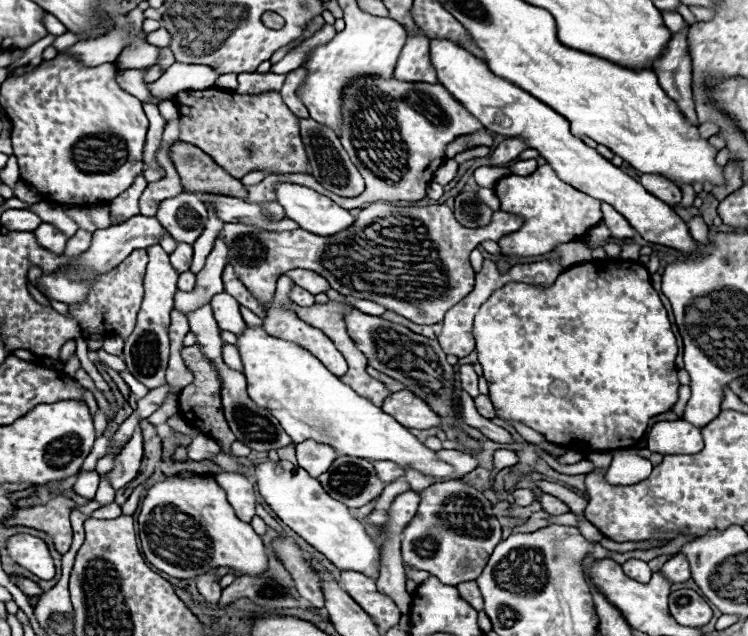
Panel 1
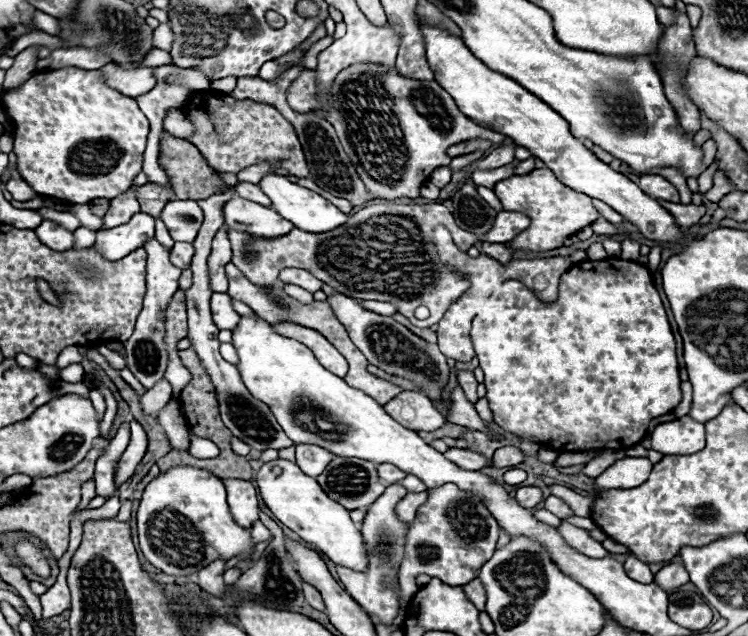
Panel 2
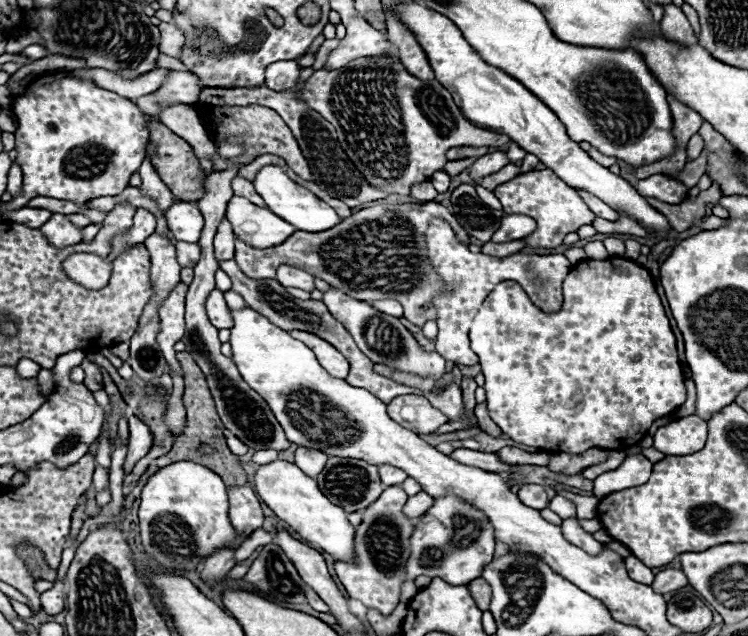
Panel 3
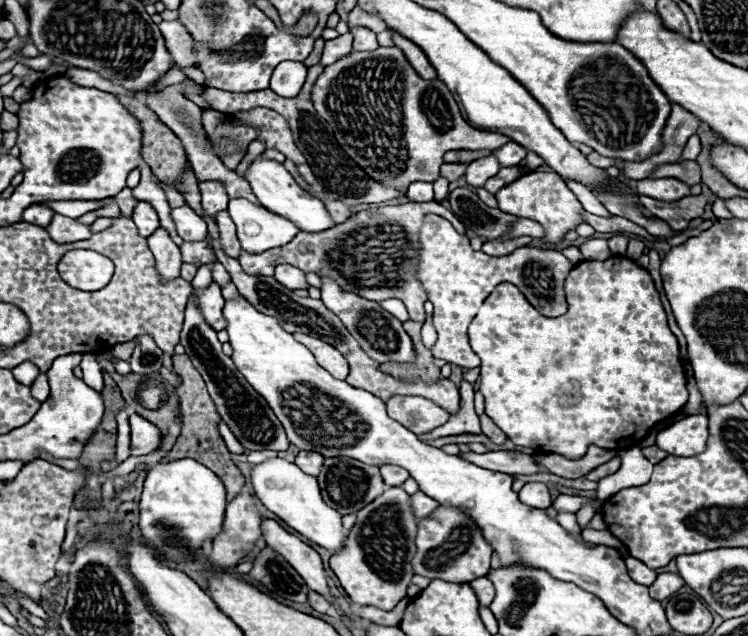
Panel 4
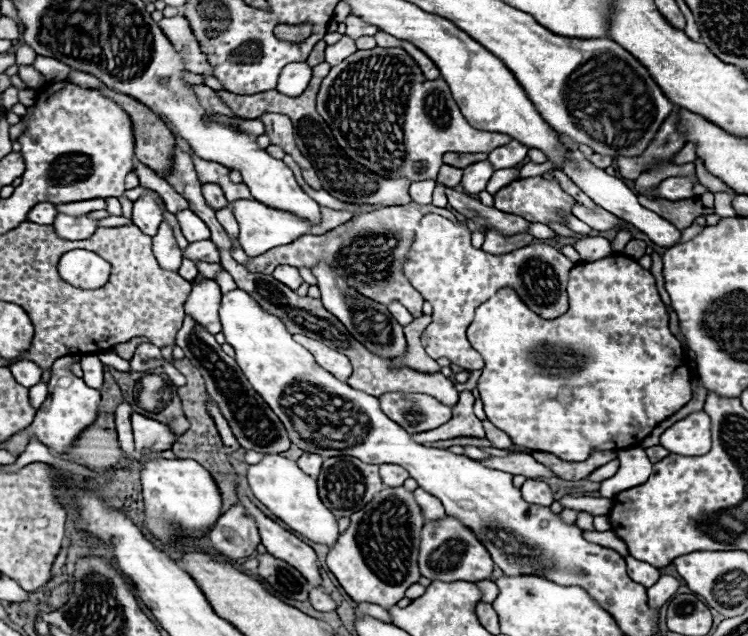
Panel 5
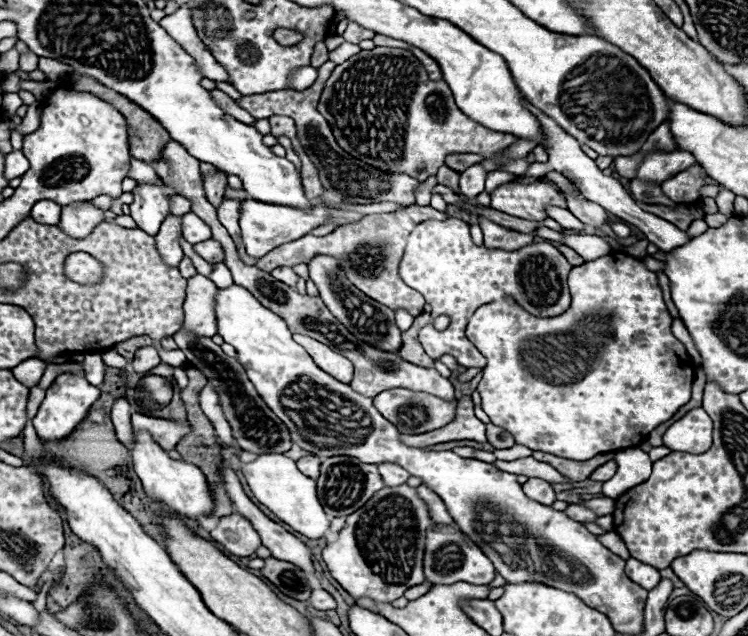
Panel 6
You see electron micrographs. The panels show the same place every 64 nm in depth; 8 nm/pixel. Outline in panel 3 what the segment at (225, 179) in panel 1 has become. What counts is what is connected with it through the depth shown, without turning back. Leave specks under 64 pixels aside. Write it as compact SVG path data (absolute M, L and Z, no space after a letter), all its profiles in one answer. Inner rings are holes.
M146 116L148 122L148 130L150 130L150 138L148 138L148 146L146 146L146 156L150 158L154 170L158 172L158 176L162 178L162 182L172 190L172 194L176 194L180 200L200 200L202 198L202 188L200 182L204 180L204 174L198 168L198 160L194 158L192 148L178 138L176 134L172 134L162 122L156 122L154 118Z

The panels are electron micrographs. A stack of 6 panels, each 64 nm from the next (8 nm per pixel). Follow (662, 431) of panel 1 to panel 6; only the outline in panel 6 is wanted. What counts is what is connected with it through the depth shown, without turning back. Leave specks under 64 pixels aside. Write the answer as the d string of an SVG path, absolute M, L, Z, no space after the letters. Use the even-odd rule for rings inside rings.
M704 408L690 410L664 434L664 446L688 454L702 454L712 446L712 420Z

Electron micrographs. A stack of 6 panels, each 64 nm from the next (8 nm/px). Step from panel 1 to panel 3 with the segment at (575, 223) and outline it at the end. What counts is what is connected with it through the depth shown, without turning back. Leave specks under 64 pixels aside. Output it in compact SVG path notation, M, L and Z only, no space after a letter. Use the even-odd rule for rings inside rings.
M532 170L528 174L520 174L510 182L504 182L494 190L496 198L502 202L502 210L506 214L524 214L536 220L536 234L526 238L526 244L532 248L556 248L562 244L564 236L576 232L584 224L594 222L594 214L588 210L584 200L578 196L574 188L564 184L552 170Z

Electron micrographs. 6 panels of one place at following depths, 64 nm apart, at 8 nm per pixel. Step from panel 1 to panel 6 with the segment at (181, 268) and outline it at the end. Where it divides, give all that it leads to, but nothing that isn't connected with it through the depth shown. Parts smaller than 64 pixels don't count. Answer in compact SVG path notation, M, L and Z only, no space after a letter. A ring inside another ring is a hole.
M204 240L200 244L194 244L194 250L208 262L224 262L224 250L216 240Z

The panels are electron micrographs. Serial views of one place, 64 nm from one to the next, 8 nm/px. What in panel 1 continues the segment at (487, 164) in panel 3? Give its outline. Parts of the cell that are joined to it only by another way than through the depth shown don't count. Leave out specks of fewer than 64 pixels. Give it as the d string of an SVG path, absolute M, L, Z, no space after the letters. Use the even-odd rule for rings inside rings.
M506 138L496 146L496 150L490 154L490 166L502 166L518 158L522 150L526 150L528 144L522 138Z

